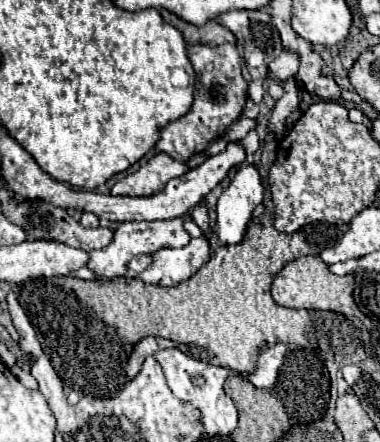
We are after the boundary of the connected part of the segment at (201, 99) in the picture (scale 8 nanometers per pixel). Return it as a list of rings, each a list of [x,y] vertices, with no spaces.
[[[194,44],[188,46],[188,58],[196,72],[196,92],[192,108],[178,120],[170,122],[160,132],[160,140],[156,144],[156,152],[166,152],[178,162],[186,162],[192,154],[204,152],[212,140],[222,136],[222,132],[236,118],[240,118],[244,102],[248,100],[248,84],[242,78],[240,54],[234,44],[220,44],[220,46]]]

